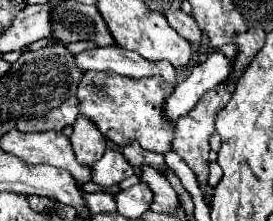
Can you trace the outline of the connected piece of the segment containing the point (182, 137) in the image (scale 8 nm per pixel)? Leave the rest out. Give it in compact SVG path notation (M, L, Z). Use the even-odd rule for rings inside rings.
M229 79L227 83L219 85L217 89L209 91L207 95L203 95L199 99L199 103L195 105L195 109L191 109L187 115L177 119L177 127L175 127L173 151L193 169L193 173L197 177L197 183L199 183L199 187L201 187L205 197L213 195L213 187L207 181L209 179L209 137L215 131L215 117L217 117L217 113L227 105L227 101L231 97L231 89L233 89L233 81Z

